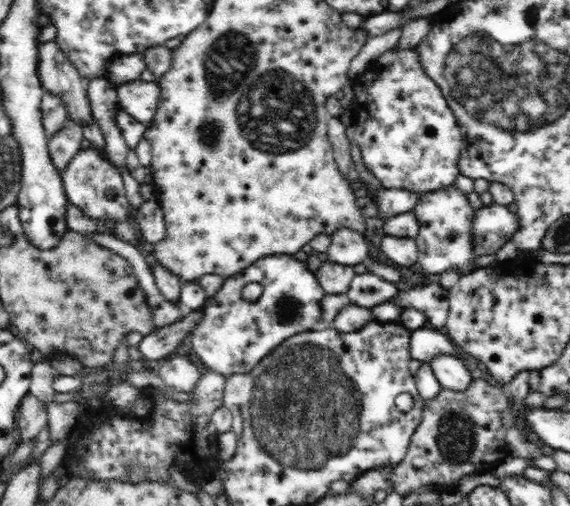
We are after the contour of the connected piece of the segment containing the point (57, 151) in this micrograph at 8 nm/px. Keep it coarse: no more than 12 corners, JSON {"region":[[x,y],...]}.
{"region":[[66,119],[49,137],[54,167],[61,172],[82,150],[83,126]]}

